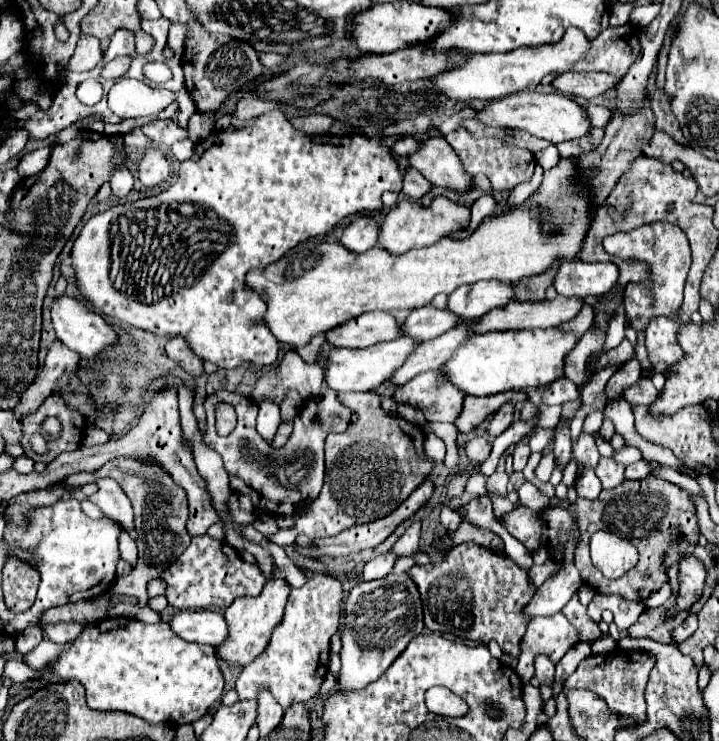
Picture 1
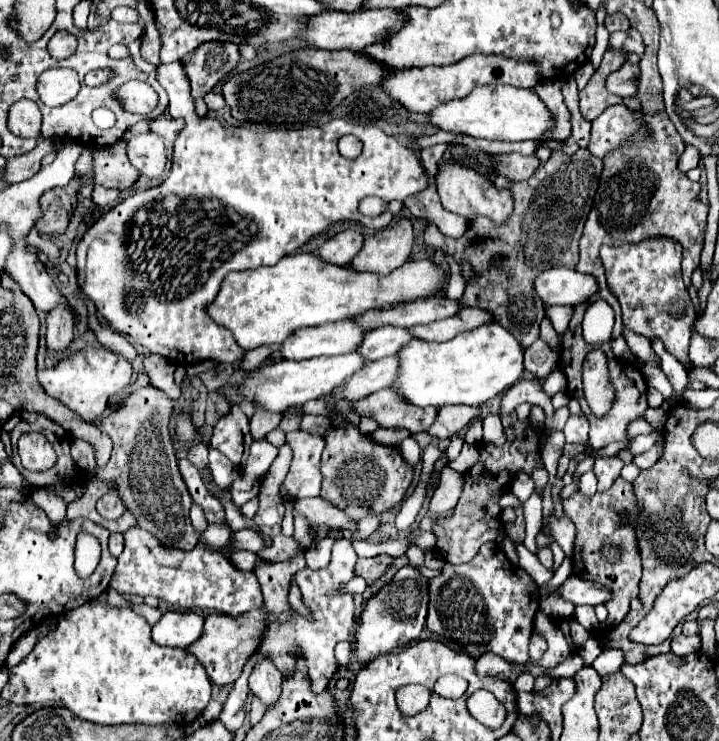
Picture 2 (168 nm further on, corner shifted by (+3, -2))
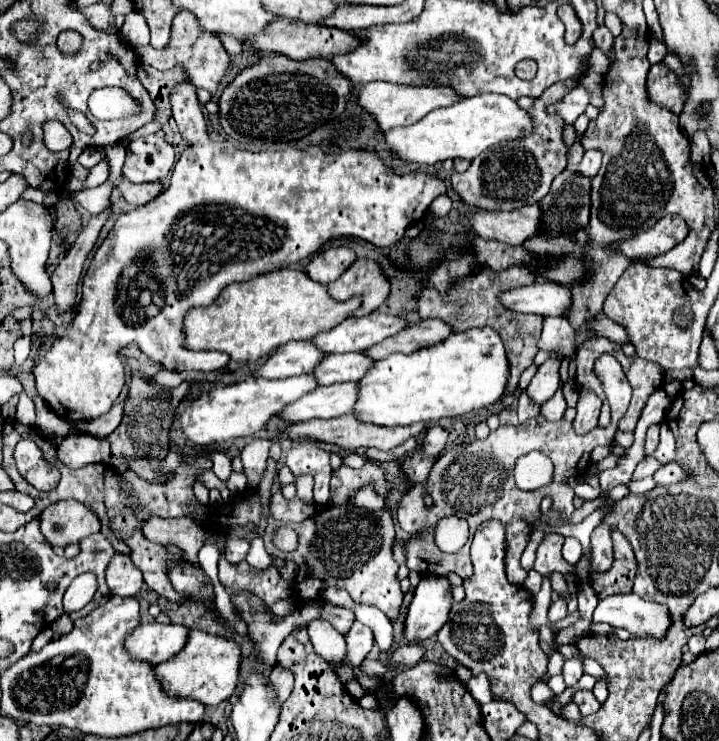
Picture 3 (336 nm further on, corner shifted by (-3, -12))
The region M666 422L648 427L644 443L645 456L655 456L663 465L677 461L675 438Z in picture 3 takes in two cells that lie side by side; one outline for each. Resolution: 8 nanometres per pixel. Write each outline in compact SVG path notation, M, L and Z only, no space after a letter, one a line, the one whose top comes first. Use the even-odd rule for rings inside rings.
M666 422L661 423L661 432L659 434L659 446L654 452L656 460L663 465L669 462L677 461L675 438L673 432L668 428Z
M661 423L652 424L648 427L644 443L645 456L654 455L659 446L659 434L661 432Z

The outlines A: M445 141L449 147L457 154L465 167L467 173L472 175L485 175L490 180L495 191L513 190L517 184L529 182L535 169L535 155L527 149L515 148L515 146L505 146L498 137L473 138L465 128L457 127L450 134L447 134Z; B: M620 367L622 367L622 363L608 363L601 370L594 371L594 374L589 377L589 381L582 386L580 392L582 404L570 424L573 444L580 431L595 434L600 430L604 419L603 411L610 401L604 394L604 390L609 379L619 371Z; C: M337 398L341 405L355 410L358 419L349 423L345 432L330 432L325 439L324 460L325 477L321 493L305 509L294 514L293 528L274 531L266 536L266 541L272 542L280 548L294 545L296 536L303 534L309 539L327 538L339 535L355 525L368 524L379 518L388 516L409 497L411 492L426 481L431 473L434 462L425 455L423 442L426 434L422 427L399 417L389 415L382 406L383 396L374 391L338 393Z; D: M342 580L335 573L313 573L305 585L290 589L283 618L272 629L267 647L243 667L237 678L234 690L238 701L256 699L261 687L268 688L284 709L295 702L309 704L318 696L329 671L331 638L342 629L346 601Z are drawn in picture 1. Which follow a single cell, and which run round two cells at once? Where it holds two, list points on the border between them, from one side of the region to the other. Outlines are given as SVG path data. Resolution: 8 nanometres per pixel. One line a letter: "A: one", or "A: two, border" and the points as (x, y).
A: one
B: two, border (602, 412), (593, 411), (583, 421), (583, 430)
C: one
D: one

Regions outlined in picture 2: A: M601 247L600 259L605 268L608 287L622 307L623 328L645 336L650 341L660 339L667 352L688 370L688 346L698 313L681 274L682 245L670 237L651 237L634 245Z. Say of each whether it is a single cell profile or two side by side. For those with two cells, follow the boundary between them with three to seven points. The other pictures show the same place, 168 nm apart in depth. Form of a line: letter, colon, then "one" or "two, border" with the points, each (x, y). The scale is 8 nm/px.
A: one

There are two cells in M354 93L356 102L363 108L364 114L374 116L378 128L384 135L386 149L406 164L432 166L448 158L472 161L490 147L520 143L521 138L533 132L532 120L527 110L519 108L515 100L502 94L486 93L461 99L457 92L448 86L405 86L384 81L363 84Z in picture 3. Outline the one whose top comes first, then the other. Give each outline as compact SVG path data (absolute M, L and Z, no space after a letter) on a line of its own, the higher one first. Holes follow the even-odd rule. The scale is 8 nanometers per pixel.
M375 81L355 90L356 102L364 114L372 114L381 132L395 127L408 126L424 118L428 112L453 105L461 97L448 86L405 86L391 82Z
M486 93L457 100L450 106L436 108L414 124L383 132L386 149L406 164L432 166L456 158L472 161L486 149L499 144L520 143L533 132L527 110L502 94Z

